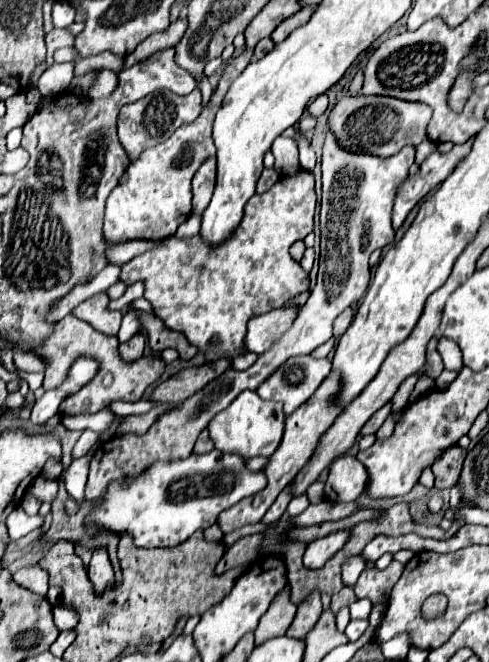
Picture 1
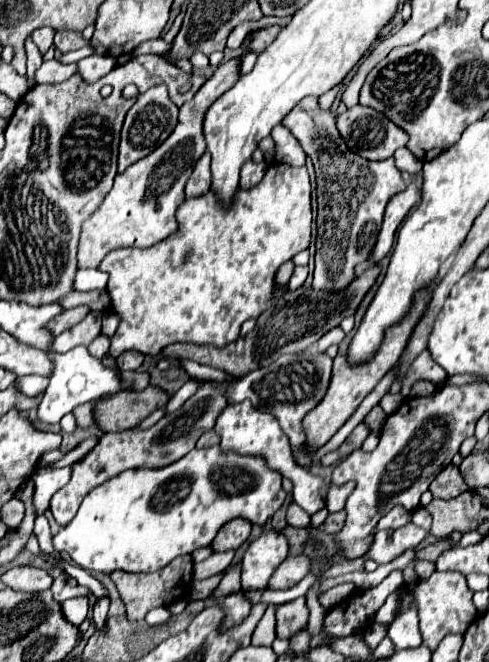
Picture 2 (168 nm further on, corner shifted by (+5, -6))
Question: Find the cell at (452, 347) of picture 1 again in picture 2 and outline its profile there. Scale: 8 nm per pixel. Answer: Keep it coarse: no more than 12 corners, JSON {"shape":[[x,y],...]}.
{"shape":[[422,351],[412,363],[400,393],[406,399],[414,381],[440,383],[446,371]]}

